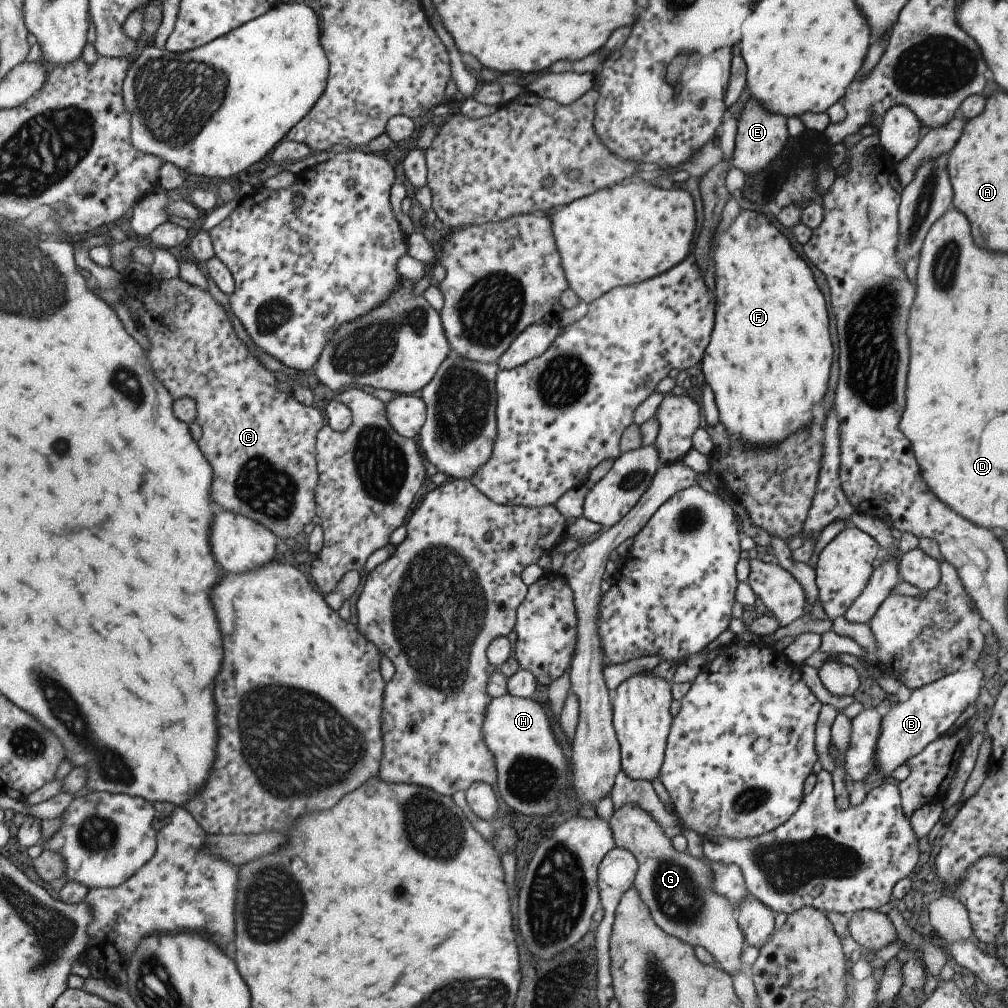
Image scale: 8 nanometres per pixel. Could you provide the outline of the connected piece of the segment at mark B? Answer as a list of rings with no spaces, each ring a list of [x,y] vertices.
[[[973,666],[967,670],[948,673],[930,684],[913,690],[905,702],[891,699],[889,710],[881,718],[881,732],[873,756],[877,766],[875,774],[890,776],[897,766],[905,765],[911,756],[919,754],[927,744],[945,735],[961,716],[961,712],[978,702],[979,689],[983,688],[981,680],[983,681],[981,670]]]

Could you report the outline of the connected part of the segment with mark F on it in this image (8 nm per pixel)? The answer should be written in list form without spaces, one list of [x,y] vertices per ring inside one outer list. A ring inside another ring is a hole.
[[[741,210],[725,230],[715,232],[713,246],[711,246],[711,260],[713,260],[713,280],[715,280],[713,294],[717,298],[717,304],[715,304],[715,322],[713,322],[707,348],[700,361],[704,382],[713,392],[715,406],[719,413],[719,423],[726,429],[731,442],[737,442],[743,448],[755,448],[755,450],[777,448],[779,444],[783,444],[783,438],[793,436],[791,432],[799,430],[801,426],[807,428],[807,424],[811,422],[811,406],[819,402],[825,394],[825,382],[827,382],[827,372],[829,372],[829,362],[831,362],[831,352],[833,352],[831,342],[829,342],[829,332],[827,332],[829,320],[825,312],[826,301],[817,288],[809,266],[797,256],[783,234],[759,212]]]

